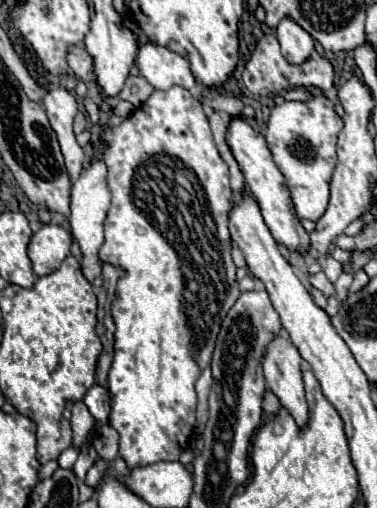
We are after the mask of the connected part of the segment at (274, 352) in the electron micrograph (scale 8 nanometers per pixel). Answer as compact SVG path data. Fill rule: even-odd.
M283 335L269 341L263 357L263 373L267 387L279 397L281 405L289 409L295 421L303 427L307 423L307 403L301 375L301 355L297 347Z

